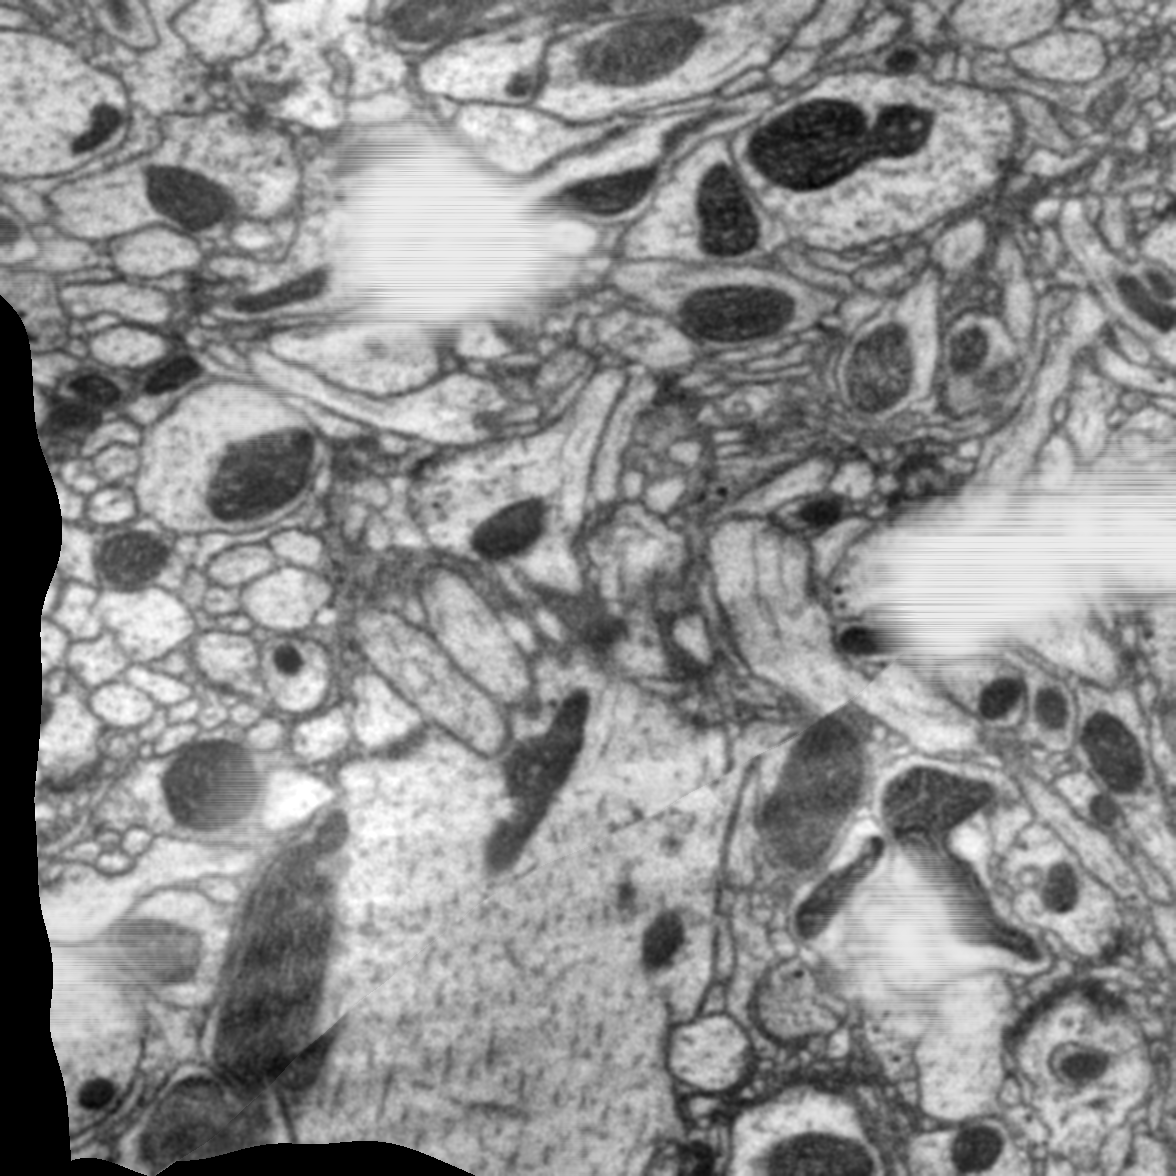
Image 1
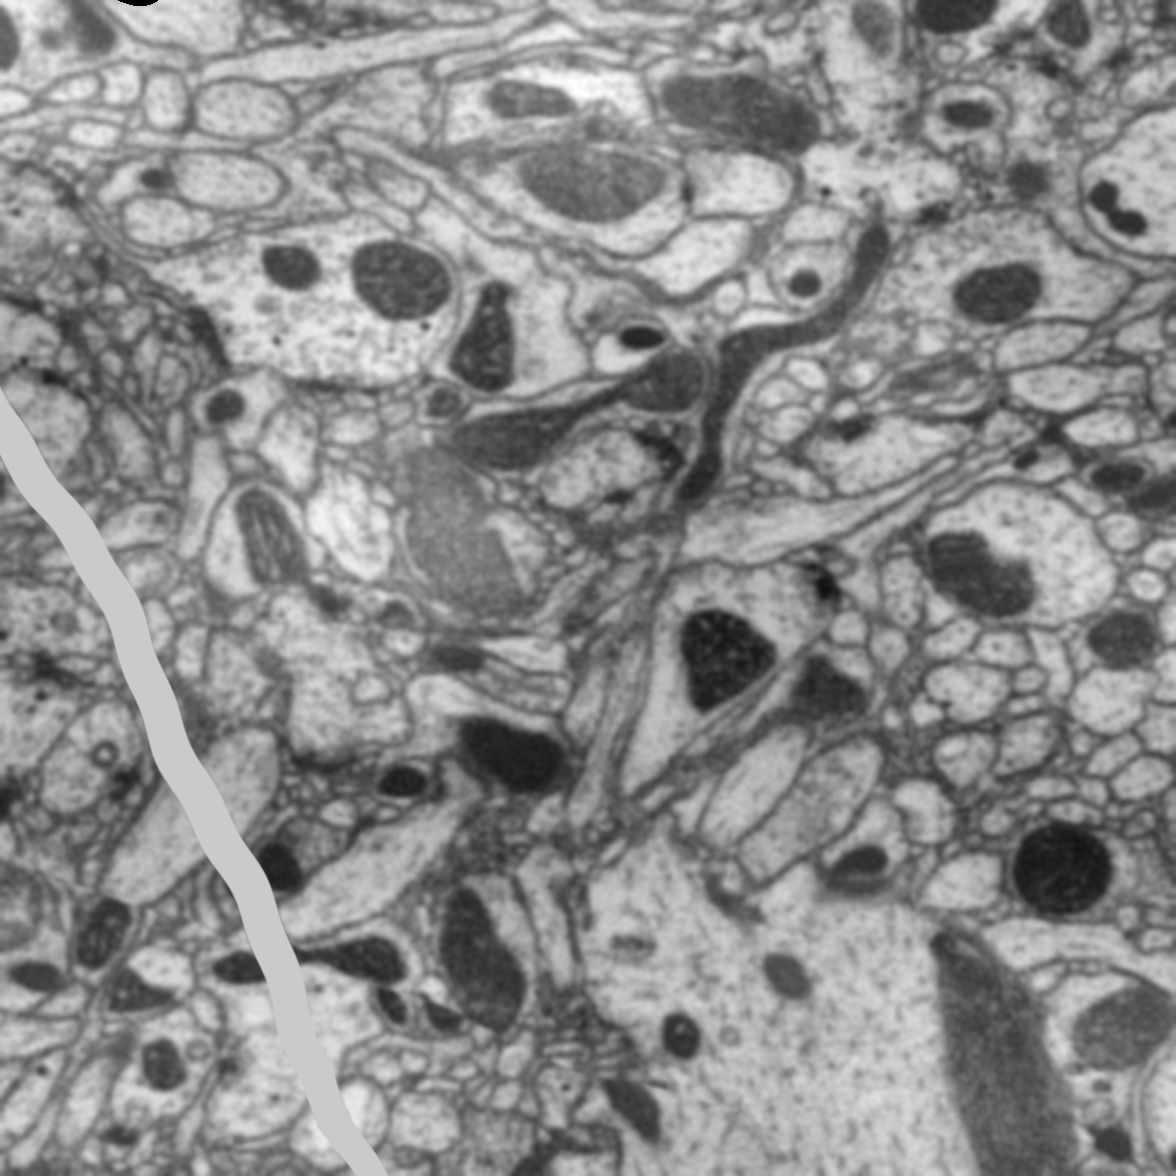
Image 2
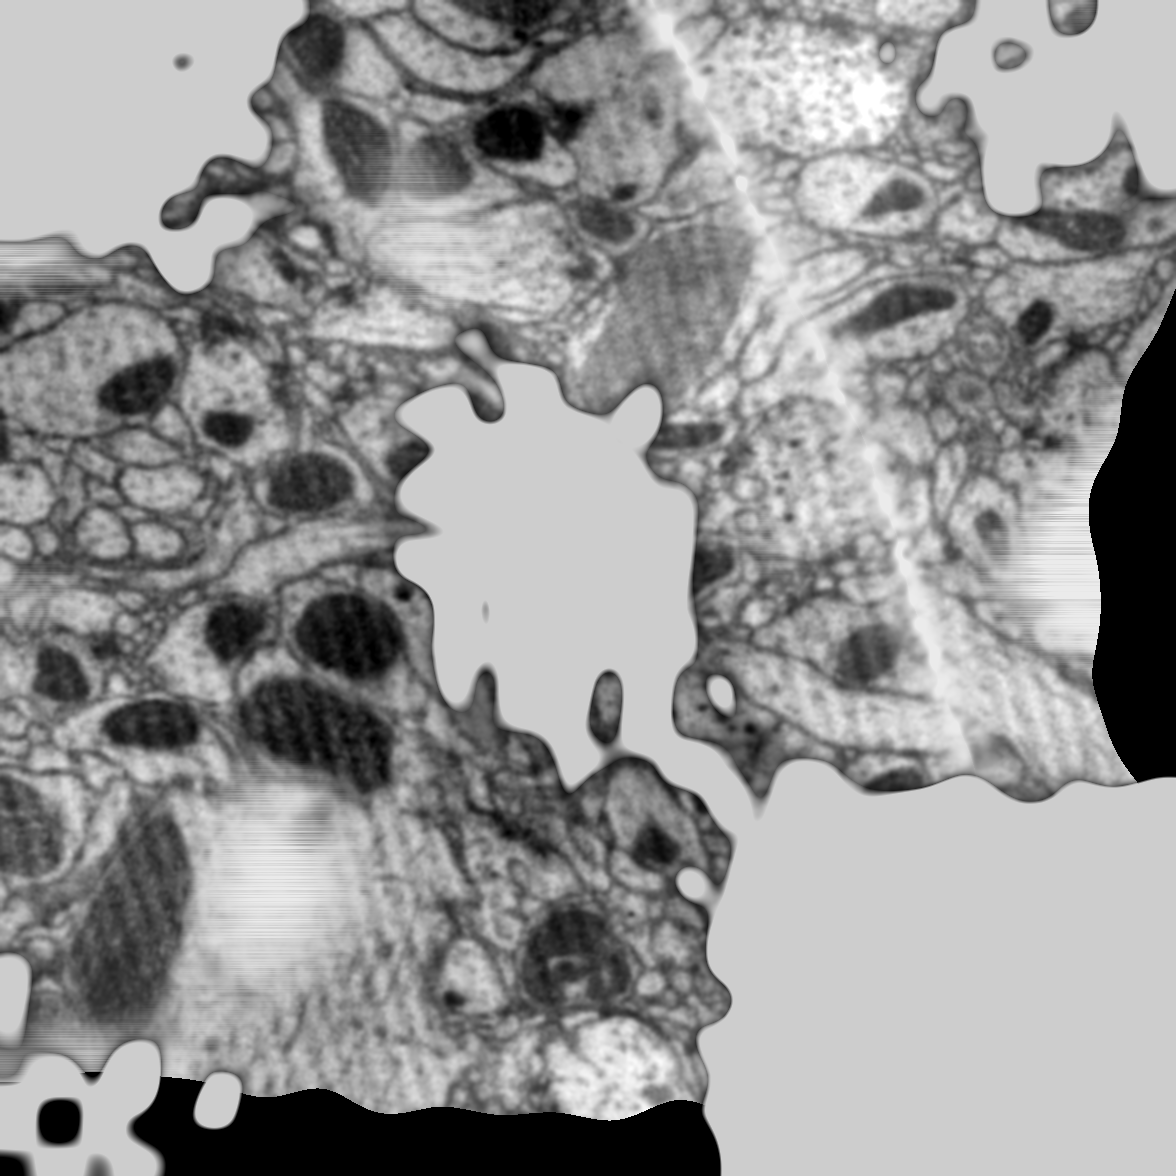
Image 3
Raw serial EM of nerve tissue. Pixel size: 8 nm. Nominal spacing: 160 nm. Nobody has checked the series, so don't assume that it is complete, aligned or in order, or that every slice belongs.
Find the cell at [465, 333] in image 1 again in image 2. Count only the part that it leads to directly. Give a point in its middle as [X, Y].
[804, 482]

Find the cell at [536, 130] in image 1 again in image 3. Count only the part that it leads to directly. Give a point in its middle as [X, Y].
[408, 42]

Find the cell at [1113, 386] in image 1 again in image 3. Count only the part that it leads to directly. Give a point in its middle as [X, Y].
[951, 466]

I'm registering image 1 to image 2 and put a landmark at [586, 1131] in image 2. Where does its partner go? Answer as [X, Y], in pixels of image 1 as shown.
[684, 1007]

